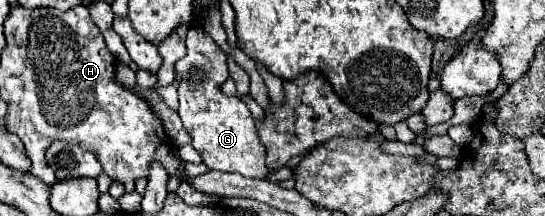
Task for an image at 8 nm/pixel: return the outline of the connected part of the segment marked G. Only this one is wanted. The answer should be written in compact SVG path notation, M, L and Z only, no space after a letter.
M191 27L187 33L187 55L175 63L175 71L181 73L181 81L177 83L177 113L185 131L191 135L193 149L199 151L203 163L215 171L265 179L269 171L263 159L263 147L259 147L259 137L255 135L251 111L243 101L239 101L239 97L227 97L219 88L227 79L223 49L203 29Z

